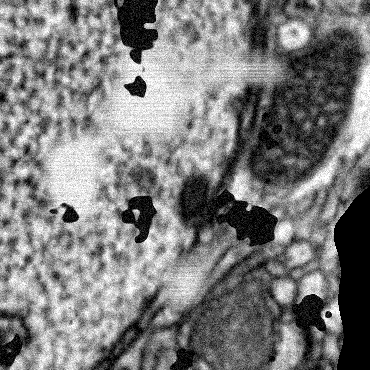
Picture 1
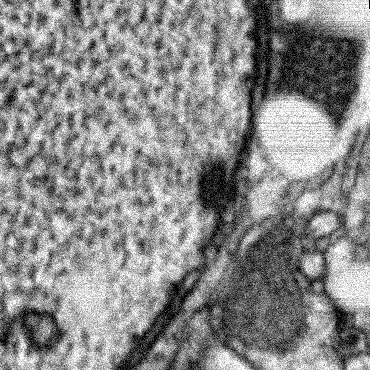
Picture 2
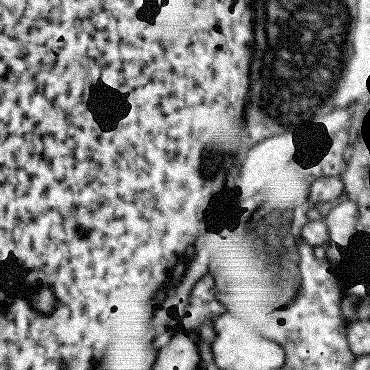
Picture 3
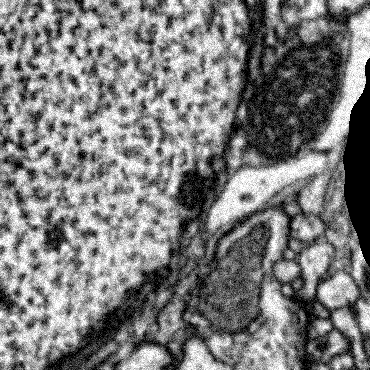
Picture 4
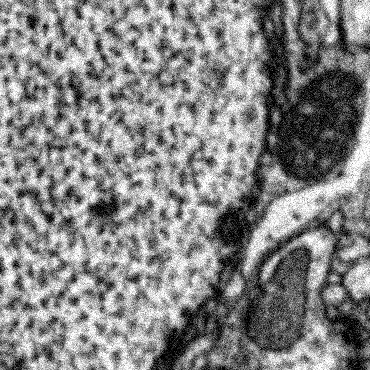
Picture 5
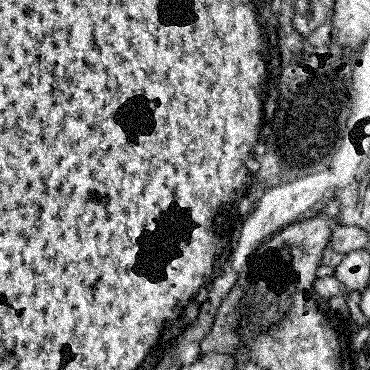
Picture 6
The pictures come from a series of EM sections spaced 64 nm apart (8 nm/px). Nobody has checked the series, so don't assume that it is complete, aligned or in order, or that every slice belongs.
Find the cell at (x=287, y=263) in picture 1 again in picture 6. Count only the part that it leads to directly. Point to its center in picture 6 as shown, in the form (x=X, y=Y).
(x=347, y=238)

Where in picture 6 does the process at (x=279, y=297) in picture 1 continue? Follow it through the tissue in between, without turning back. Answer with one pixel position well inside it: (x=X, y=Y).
(x=330, y=287)

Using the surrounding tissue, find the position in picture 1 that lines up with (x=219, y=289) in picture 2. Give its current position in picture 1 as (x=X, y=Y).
(x=191, y=308)

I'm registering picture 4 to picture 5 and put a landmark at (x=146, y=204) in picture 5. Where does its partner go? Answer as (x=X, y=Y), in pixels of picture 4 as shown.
(x=110, y=165)

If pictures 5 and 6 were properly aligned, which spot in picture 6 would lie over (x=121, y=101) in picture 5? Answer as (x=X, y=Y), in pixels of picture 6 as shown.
(x=116, y=89)

